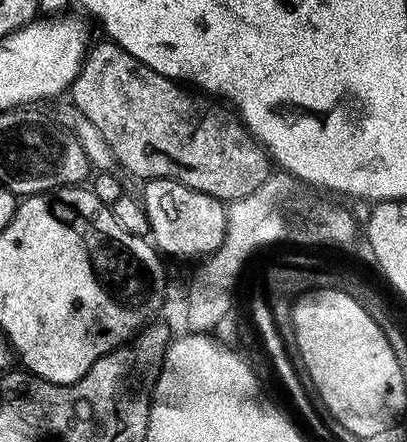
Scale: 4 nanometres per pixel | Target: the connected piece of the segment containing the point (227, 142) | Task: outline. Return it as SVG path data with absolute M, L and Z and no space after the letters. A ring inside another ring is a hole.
M104 43L94 48L92 45L86 51L85 60L71 89L71 97L74 106L97 127L98 134L105 139L114 158L131 175L138 176L141 182L177 180L183 186L191 186L191 190L211 194L211 198L222 202L247 198L247 194L266 187L268 180L265 179L271 169L269 153L249 135L249 129L228 107L209 108L207 101L200 100L205 98L194 94L188 87L151 70L151 66L139 62L139 58L127 54L127 50L117 44Z

